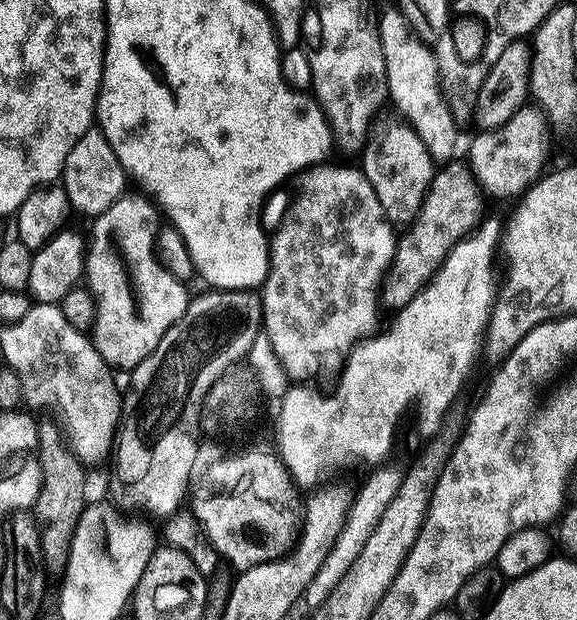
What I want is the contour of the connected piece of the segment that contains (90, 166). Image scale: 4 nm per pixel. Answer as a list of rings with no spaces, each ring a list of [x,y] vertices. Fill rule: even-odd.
[[[98,126],[88,127],[78,141],[69,149],[69,157],[65,157],[61,186],[67,195],[67,202],[83,215],[94,217],[100,215],[113,201],[120,199],[128,190],[129,176],[123,170],[121,161],[117,161],[117,153],[113,153],[113,145],[100,131]]]

